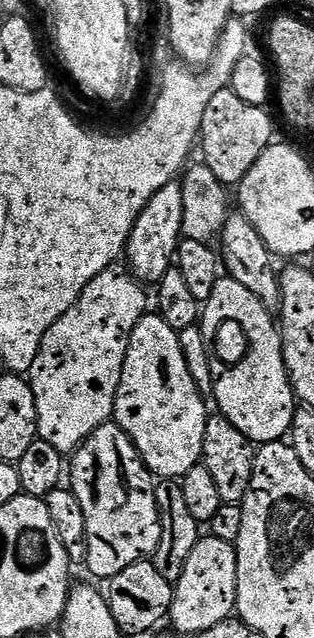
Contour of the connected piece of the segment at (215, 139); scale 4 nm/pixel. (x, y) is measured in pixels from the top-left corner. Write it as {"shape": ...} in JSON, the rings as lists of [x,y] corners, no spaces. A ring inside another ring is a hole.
{"shape":[[[215,90],[204,113],[200,151],[202,147],[201,158],[206,167],[212,169],[212,173],[216,173],[219,181],[227,185],[241,183],[261,154],[275,142],[274,119],[268,112],[266,107],[248,105],[248,101],[240,101],[240,97],[236,97],[234,91]]]}

